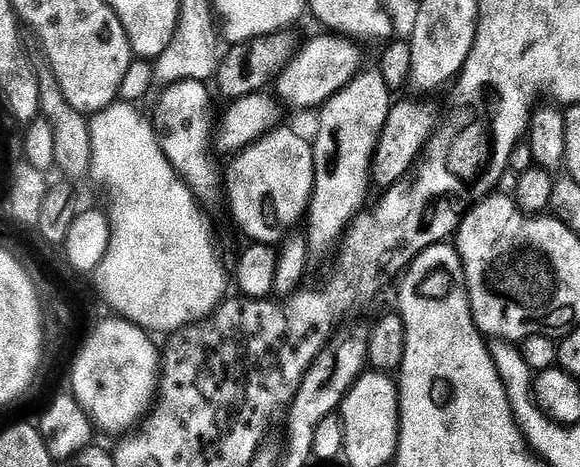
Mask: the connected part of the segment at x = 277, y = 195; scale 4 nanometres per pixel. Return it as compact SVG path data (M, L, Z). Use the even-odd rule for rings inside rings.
M277 127L264 134L263 137L259 137L258 140L253 142L252 145L245 145L239 151L240 154L236 157L236 162L228 169L228 182L223 182L222 189L228 192L228 205L232 208L232 217L236 220L236 225L245 233L249 238L249 242L257 245L270 245L275 246L277 243L283 241L284 236L288 230L295 228L295 225L299 220L303 220L305 213L307 212L308 205L312 202L312 192L314 191L314 183L316 182L316 168L314 167L314 151L312 150L313 142L308 141L300 133L295 133L292 129L284 129L285 127Z

